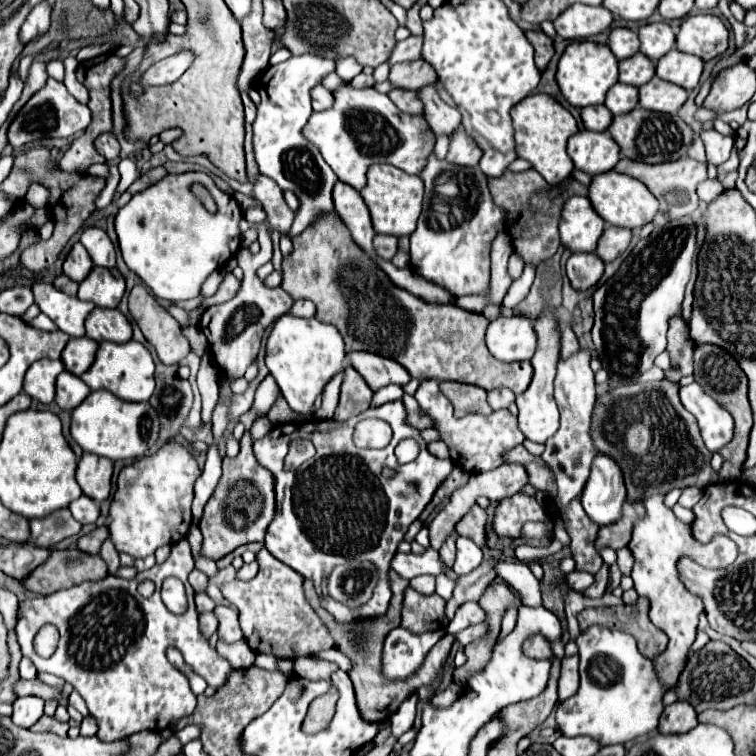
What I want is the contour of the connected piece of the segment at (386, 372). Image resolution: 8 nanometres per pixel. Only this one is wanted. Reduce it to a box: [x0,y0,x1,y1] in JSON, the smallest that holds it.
[348,351,410,391]

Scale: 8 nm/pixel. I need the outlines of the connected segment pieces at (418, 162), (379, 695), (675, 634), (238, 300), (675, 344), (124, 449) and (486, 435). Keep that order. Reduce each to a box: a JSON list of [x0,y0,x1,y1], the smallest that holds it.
[[302,83,436,191],[304,581,454,723],[628,495,738,691],[200,223,294,379],[664,317,696,383],[72,391,160,459],[414,379,526,475]]

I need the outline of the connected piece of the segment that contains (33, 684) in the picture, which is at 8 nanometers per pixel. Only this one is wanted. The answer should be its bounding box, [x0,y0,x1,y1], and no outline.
[14,679,68,703]

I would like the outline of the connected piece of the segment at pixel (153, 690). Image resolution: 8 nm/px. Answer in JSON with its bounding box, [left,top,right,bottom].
[16,543,232,741]

